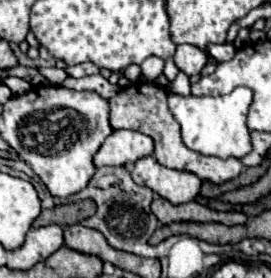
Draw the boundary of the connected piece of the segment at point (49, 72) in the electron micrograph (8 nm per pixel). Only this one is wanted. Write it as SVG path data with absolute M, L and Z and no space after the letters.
M38 67L38 71L42 73L42 77L46 77L48 83L52 85L60 85L66 79L66 71L58 69L58 67Z

